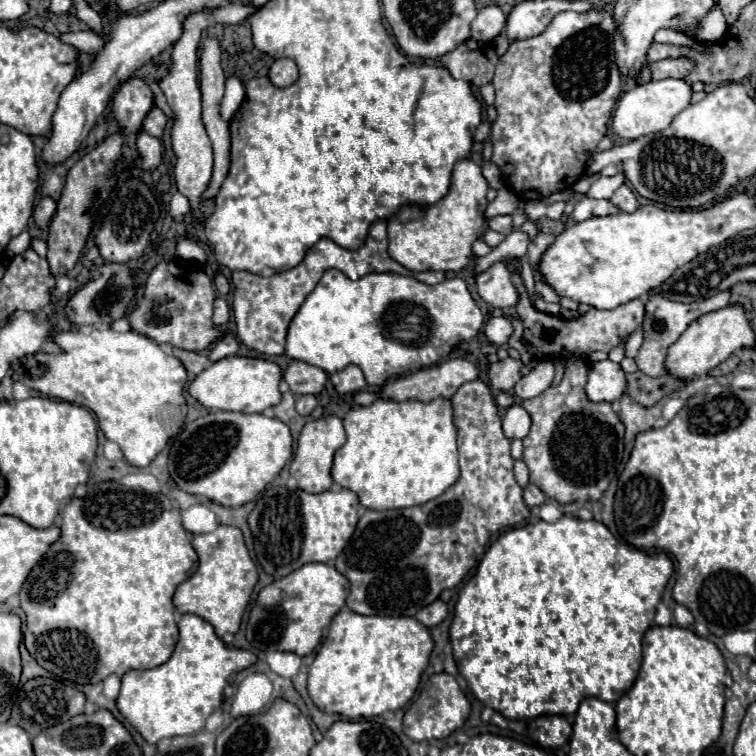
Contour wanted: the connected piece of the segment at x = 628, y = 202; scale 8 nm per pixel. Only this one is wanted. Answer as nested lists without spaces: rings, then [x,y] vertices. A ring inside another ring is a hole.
[[[622,185],[614,191],[614,195],[610,197],[610,201],[622,211],[622,213],[634,213],[640,205],[636,201],[636,195],[632,193],[632,189],[628,185]]]

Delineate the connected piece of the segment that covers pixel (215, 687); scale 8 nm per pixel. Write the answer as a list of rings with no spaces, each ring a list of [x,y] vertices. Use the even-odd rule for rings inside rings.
[[[182,615],[178,621],[180,639],[172,657],[154,669],[128,671],[122,677],[122,689],[116,705],[124,719],[140,731],[148,743],[158,743],[164,737],[198,733],[206,719],[222,707],[224,687],[230,675],[252,667],[258,657],[252,651],[226,647],[214,633],[214,627],[198,615]]]

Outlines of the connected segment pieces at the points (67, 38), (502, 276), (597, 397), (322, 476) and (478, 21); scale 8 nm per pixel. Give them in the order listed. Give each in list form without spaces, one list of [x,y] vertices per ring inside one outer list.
[[[78,31],[78,33],[64,33],[60,35],[60,39],[72,47],[76,47],[82,53],[96,53],[96,49],[100,49],[100,37],[92,31]]]
[[[494,263],[486,273],[476,277],[478,295],[492,307],[498,309],[514,309],[518,305],[518,289],[512,283],[510,271],[504,263]]]
[[[610,359],[590,365],[586,395],[590,401],[616,401],[626,391],[626,373]]]
[[[334,415],[322,417],[316,421],[308,421],[298,437],[298,449],[294,453],[294,459],[290,463],[290,475],[298,481],[298,487],[308,493],[322,493],[332,487],[332,459],[334,453],[344,445],[346,433],[342,427],[342,421]]]
[[[496,5],[484,7],[472,21],[472,39],[488,43],[500,35],[504,25],[506,25],[506,15],[500,11],[500,7]]]

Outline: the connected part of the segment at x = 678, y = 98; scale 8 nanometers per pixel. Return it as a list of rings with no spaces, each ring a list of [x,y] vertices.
[[[662,79],[662,81],[650,81],[646,85],[638,85],[632,91],[624,93],[614,109],[614,119],[612,119],[612,131],[620,139],[640,139],[648,133],[656,133],[666,129],[672,119],[690,105],[692,89],[688,83],[682,79]]]

